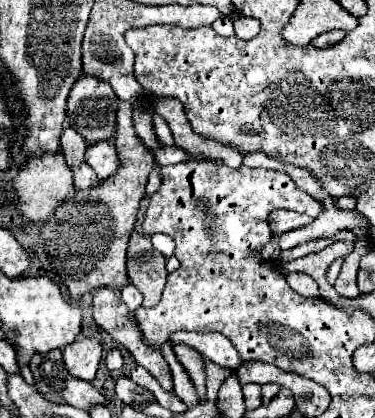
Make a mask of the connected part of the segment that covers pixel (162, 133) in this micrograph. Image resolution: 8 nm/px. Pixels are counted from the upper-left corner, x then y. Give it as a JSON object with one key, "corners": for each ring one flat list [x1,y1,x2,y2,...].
{"corners":[[153,114,153,126,155,126,155,134,159,138,159,142,163,146,171,146,173,144,173,136,171,136,171,130,167,126,167,122,159,116,159,114]]}

